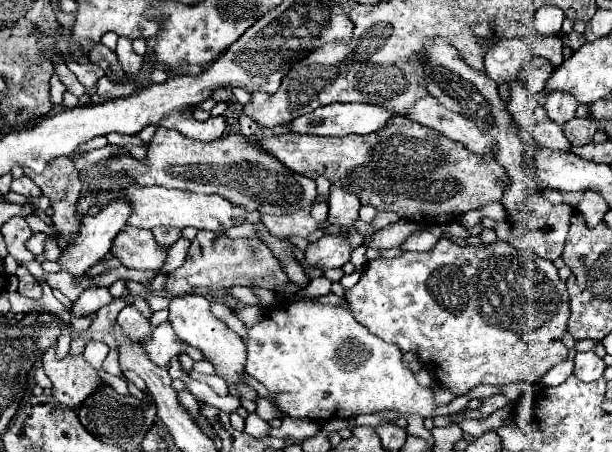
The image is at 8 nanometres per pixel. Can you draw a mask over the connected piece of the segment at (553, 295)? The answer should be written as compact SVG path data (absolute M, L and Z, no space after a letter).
M440 239L434 249L424 251L424 253L406 253L400 255L398 259L374 259L366 265L366 269L362 271L360 281L346 291L346 301L350 303L352 315L374 335L378 335L380 339L398 345L402 353L412 351L420 357L420 361L424 363L426 369L432 369L434 375L438 377L440 385L450 389L454 395L466 395L472 387L476 385L506 385L506 383L516 383L516 381L528 381L528 383L536 383L540 381L540 377L550 371L554 365L558 365L560 361L566 359L568 349L562 343L562 337L566 333L566 323L570 317L570 301L568 301L568 291L566 291L566 283L560 281L558 277L558 269L554 267L554 263L538 257L536 253L530 251L518 251L512 245L508 245L506 241L496 241L490 245L458 245L450 239Z

